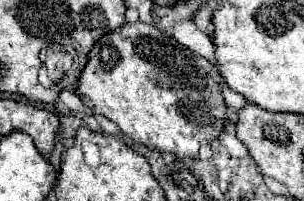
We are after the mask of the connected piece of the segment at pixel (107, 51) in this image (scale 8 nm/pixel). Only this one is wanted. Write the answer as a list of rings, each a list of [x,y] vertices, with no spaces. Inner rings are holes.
[[[126,23],[120,31],[102,37],[90,53],[88,65],[84,67],[76,95],[96,115],[104,115],[114,121],[126,137],[132,137],[146,147],[156,147],[162,153],[176,155],[198,155],[202,145],[218,143],[220,133],[230,123],[228,107],[220,91],[222,77],[214,63],[192,53],[180,45],[174,37],[158,31],[146,23]]]

